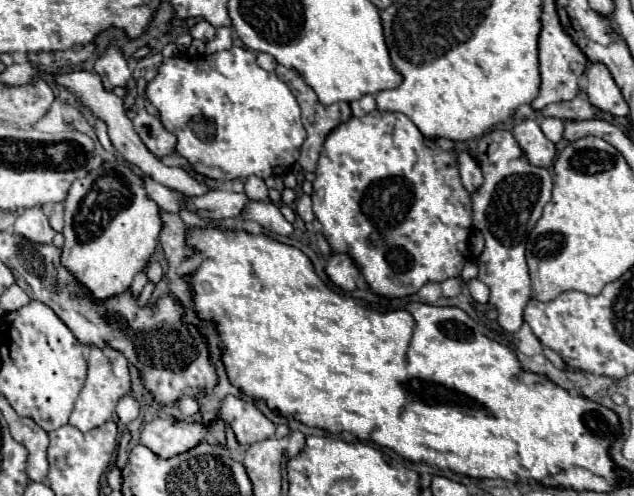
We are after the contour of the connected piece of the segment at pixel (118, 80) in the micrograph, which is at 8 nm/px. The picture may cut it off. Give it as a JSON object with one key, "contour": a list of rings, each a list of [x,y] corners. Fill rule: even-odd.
{"contour":[[[111,44],[103,52],[103,56],[97,58],[95,72],[99,72],[99,76],[103,78],[103,84],[105,84],[107,90],[111,90],[115,86],[125,86],[127,80],[131,78],[129,62],[127,62],[123,50],[115,44]]]}

